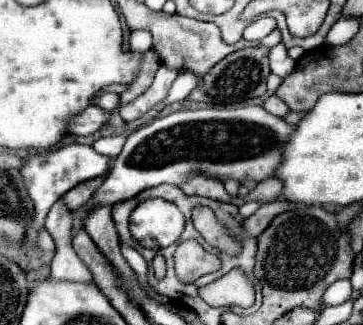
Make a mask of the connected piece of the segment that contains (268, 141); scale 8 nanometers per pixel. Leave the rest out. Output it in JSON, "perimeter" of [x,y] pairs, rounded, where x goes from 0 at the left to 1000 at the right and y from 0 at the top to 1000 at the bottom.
{"perimeter":[[[716,323],[485,342],[424,366],[353,415],[347,446],[314,489],[287,563],[253,594],[248,618],[226,631],[226,643],[198,649],[198,723],[215,717],[215,705],[231,705],[231,674],[270,631],[336,625],[441,563],[490,575],[501,557],[518,557],[534,538],[590,545],[612,563],[623,551],[645,551],[656,563],[716,563],[760,532],[766,508],[777,502],[782,446],[810,397],[815,391],[793,385],[777,360],[738,348]]]}

